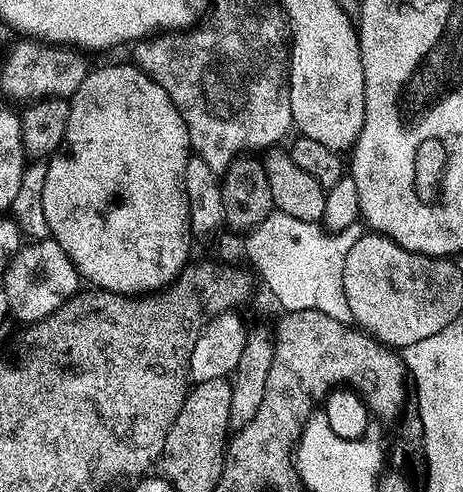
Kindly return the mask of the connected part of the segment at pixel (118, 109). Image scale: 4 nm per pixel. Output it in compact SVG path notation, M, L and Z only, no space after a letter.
M127 64L127 66L102 66L91 69L90 75L80 84L80 88L69 99L70 115L68 116L68 128L66 129L66 140L61 150L57 151L49 159L50 174L45 177L43 190L43 206L45 219L50 229L50 237L64 248L64 252L77 266L83 279L90 280L89 285L99 290L111 290L117 294L149 294L161 290L163 286L169 286L177 279L178 274L188 264L190 254L190 209L186 199L184 188L184 164L188 164L192 147L188 128L168 92L160 88L160 84L141 70L138 66Z

